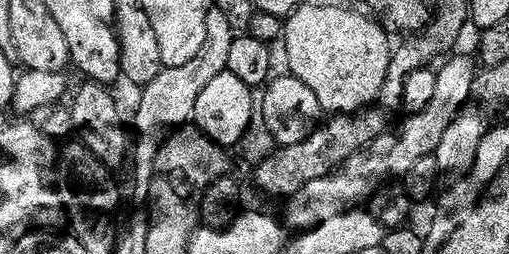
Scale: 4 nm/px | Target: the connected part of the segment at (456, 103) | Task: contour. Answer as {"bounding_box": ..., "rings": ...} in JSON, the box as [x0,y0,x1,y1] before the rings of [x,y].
{"bounding_box":[283,56,479,230],"rings":[[[450,56],[444,62],[446,65],[436,70],[435,96],[431,99],[431,107],[427,107],[427,111],[422,113],[406,116],[397,137],[393,131],[386,131],[366,149],[351,155],[347,163],[333,170],[328,177],[315,179],[315,183],[307,183],[307,187],[288,198],[286,205],[289,206],[285,209],[283,221],[290,230],[315,229],[337,215],[364,206],[378,189],[390,184],[394,179],[404,179],[407,171],[411,171],[411,167],[415,167],[419,159],[427,159],[436,154],[447,127],[451,127],[461,110],[470,104],[473,84],[479,72],[478,62],[474,58],[473,62],[469,57],[457,56]]]}

